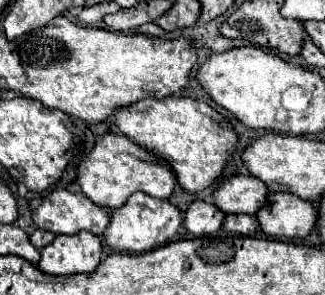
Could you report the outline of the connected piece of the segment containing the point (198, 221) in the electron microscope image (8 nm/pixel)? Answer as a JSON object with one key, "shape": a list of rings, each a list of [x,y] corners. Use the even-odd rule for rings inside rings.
{"shape":[[[196,200],[188,206],[182,228],[192,236],[212,236],[220,230],[222,220],[224,220],[224,214],[214,204]]]}

